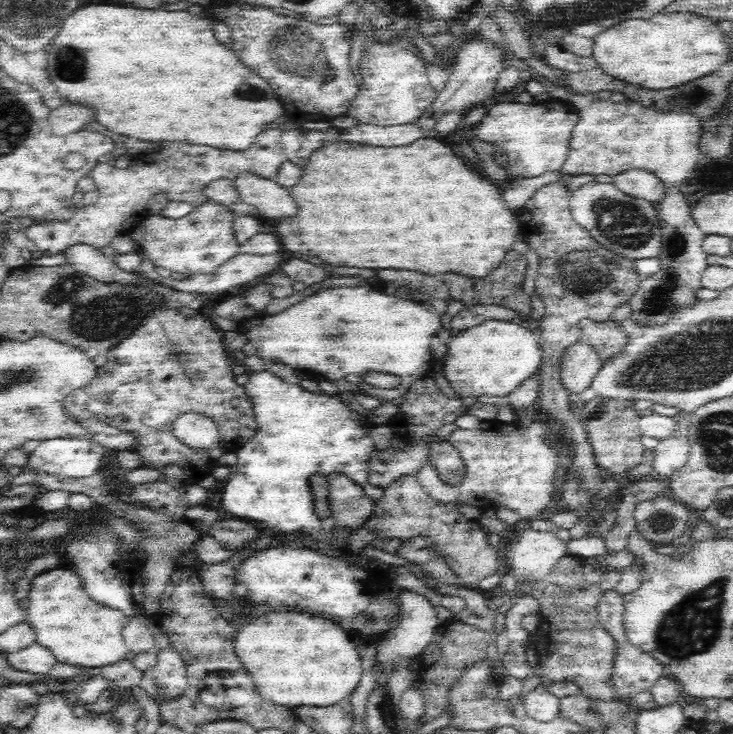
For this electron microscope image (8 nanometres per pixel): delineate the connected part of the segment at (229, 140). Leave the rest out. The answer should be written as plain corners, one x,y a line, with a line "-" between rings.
102,1
78,7
64,19
57,35
46,51
46,72
56,95
67,103
94,108
98,124
116,134
144,142
188,142
243,151
266,124
284,117
283,104
270,83
240,64
233,48
218,42
210,18
184,10
144,10

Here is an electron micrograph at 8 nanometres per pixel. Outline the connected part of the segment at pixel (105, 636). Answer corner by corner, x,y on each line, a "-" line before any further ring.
60,565
54,570
43,571
32,580
32,588
29,592
30,596
27,600
30,600
30,606
26,606
27,623
34,628
36,643
48,648
58,662
84,669
94,669
109,666
124,659
129,651
123,639
123,628
128,622
128,617
120,614
120,610
112,610
92,602
84,590
83,582
80,582
80,577
72,569

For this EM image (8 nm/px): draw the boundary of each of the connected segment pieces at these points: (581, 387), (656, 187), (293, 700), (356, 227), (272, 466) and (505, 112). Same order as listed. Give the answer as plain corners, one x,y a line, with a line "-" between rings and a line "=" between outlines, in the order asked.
577,341
561,356
560,380
569,394
589,394
593,378
601,369
602,359
590,343
=
641,168
626,170
626,172
617,174
613,177
612,182
624,194
655,204
662,200
666,194
666,186
662,184
655,173
=
302,610
272,611
252,624
241,628
234,637
233,647
243,669
250,672
260,696
273,705
287,706
330,706
350,696
360,682
361,668
358,645
354,636
330,619
310,616
=
431,135
418,138
408,146
372,146
370,144
346,143
344,141
334,141
326,143
312,153
308,166
304,174
300,177
300,182
289,190
292,198
298,204
298,214
296,218
276,220
275,235
279,238
282,250
296,252
296,254
306,254
306,256
316,256
322,262
336,266
356,266
356,268
394,268
394,270
414,270
422,274
440,274
440,272
458,272
462,276
472,276
472,278
484,278
488,276
498,264
504,260
508,250
512,250
514,238
519,234
519,223
516,216
512,216
509,208
506,208
500,187
492,180
486,182
478,174
470,172
458,156
452,154
452,149
444,143
432,138
=
267,369
249,371
249,380
245,388
253,405
257,432
235,452
238,463
224,486
221,500
223,512
242,520
264,522
267,529
279,533
308,534
320,548
337,548
337,543
343,545
346,539
338,538
332,530
334,518
320,519
315,513
309,480
317,474
327,478
329,474
338,473
345,474
358,485
366,485
369,461
375,450
375,444
370,439
373,426
366,416
350,410
339,394
308,392
299,385
286,384
=
552,100
534,104
520,102
491,102
487,113
474,127
474,136
492,142
506,156
510,178
534,178
545,172
558,172
566,162
572,129
578,122
577,110
566,102

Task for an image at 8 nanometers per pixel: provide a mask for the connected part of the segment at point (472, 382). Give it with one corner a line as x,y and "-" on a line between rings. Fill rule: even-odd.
485,320
460,332
449,342
441,366
436,369
445,377
460,398
488,395
507,398
528,376
536,375
542,362
541,335
520,325
520,321

